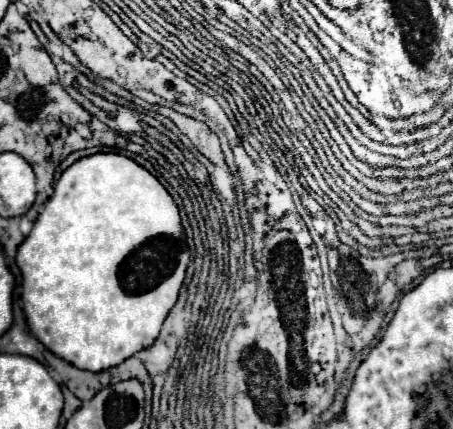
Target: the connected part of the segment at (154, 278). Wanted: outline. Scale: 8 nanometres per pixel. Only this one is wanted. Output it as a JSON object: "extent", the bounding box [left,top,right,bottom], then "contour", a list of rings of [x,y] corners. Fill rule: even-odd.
{"extent":[16,152,190,372],"contour":[[[96,152],[92,156],[84,156],[84,158],[76,160],[70,168],[66,168],[62,172],[58,182],[54,184],[54,196],[46,202],[44,212],[40,212],[40,216],[36,218],[32,232],[20,244],[16,264],[22,272],[22,286],[24,286],[22,302],[24,302],[24,316],[26,316],[30,332],[50,352],[54,352],[62,360],[74,364],[76,368],[90,370],[90,372],[102,372],[154,344],[168,312],[174,308],[174,304],[178,300],[178,292],[184,284],[186,270],[190,264],[190,252],[188,252],[188,244],[186,244],[186,236],[184,236],[184,228],[182,228],[182,220],[180,220],[180,210],[178,210],[174,198],[168,194],[168,190],[160,184],[160,180],[156,176],[152,176],[144,166],[136,164],[132,158],[128,158],[124,154]]]}

